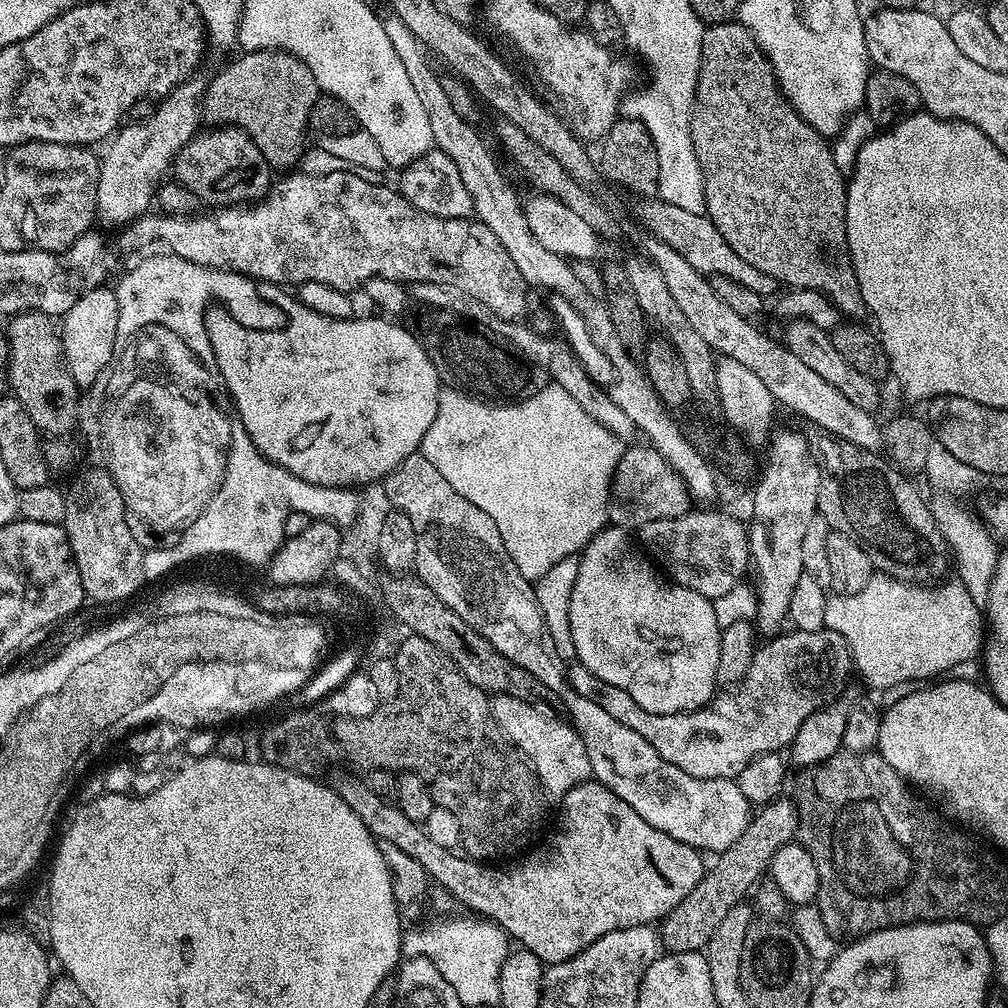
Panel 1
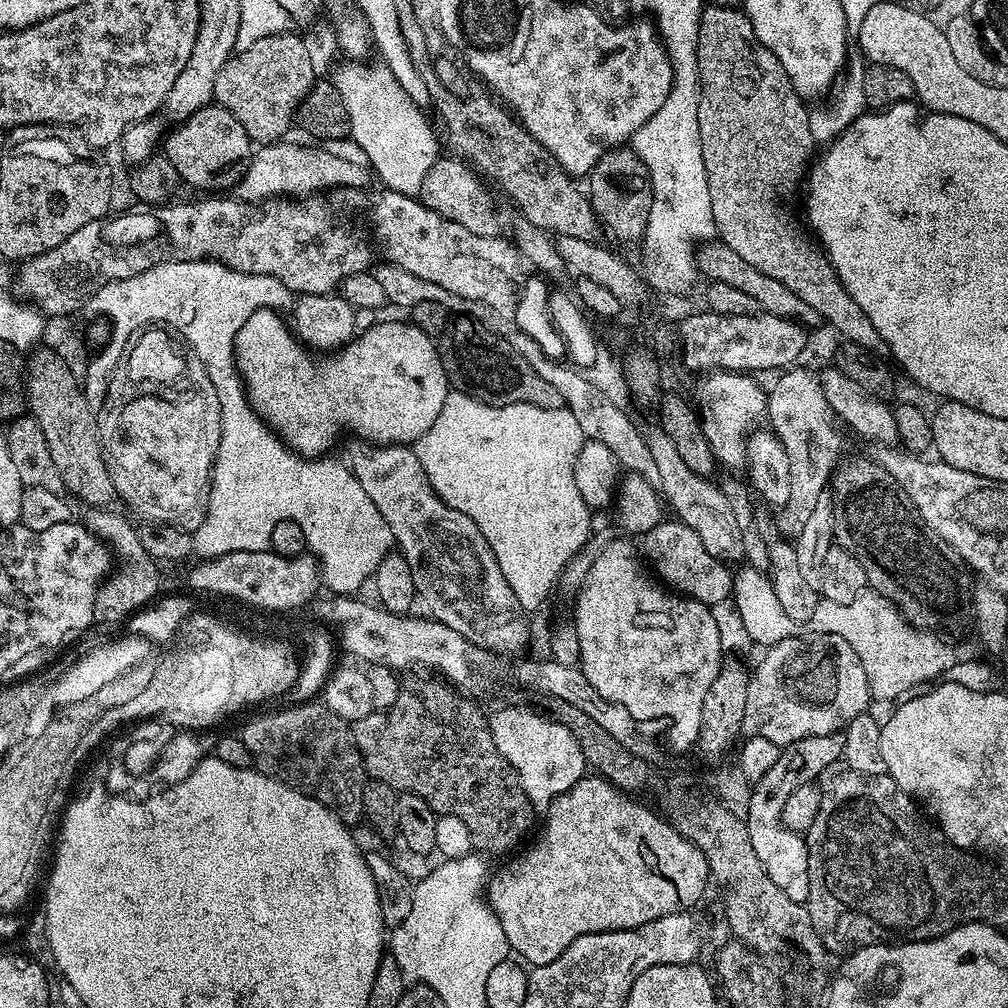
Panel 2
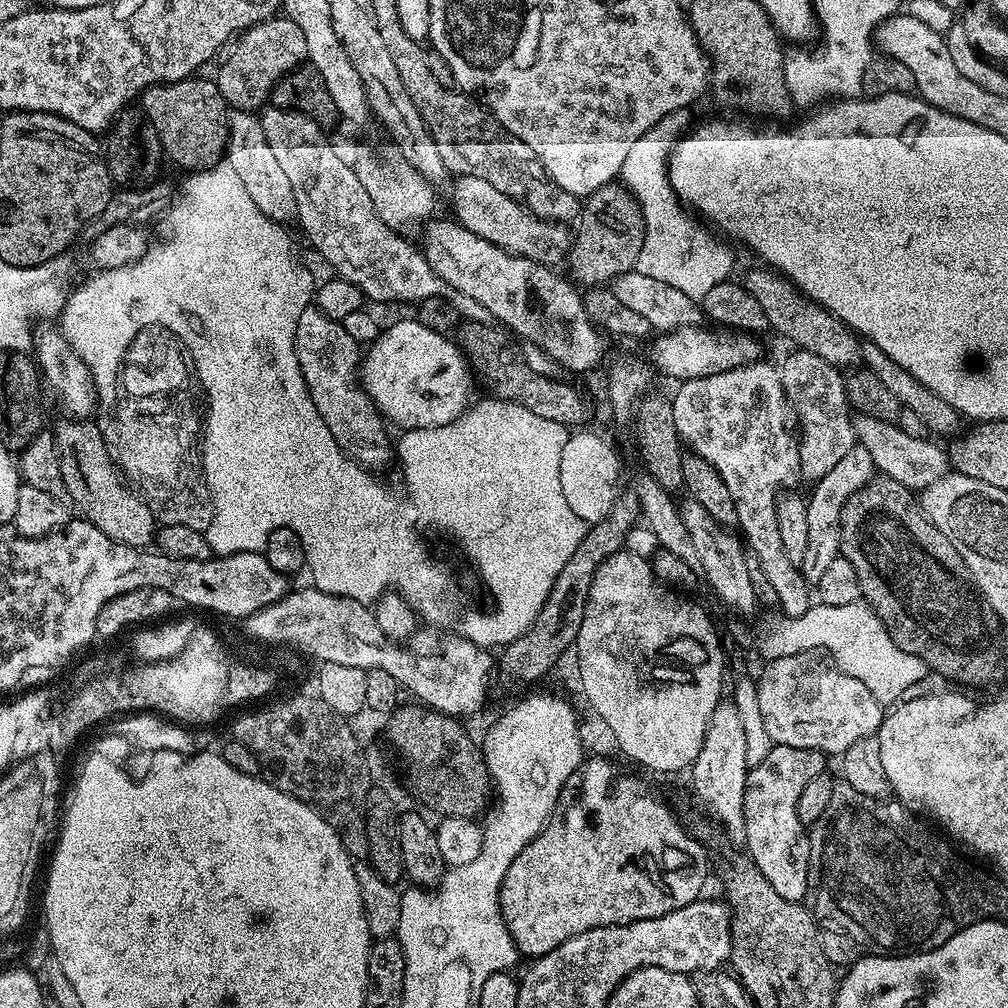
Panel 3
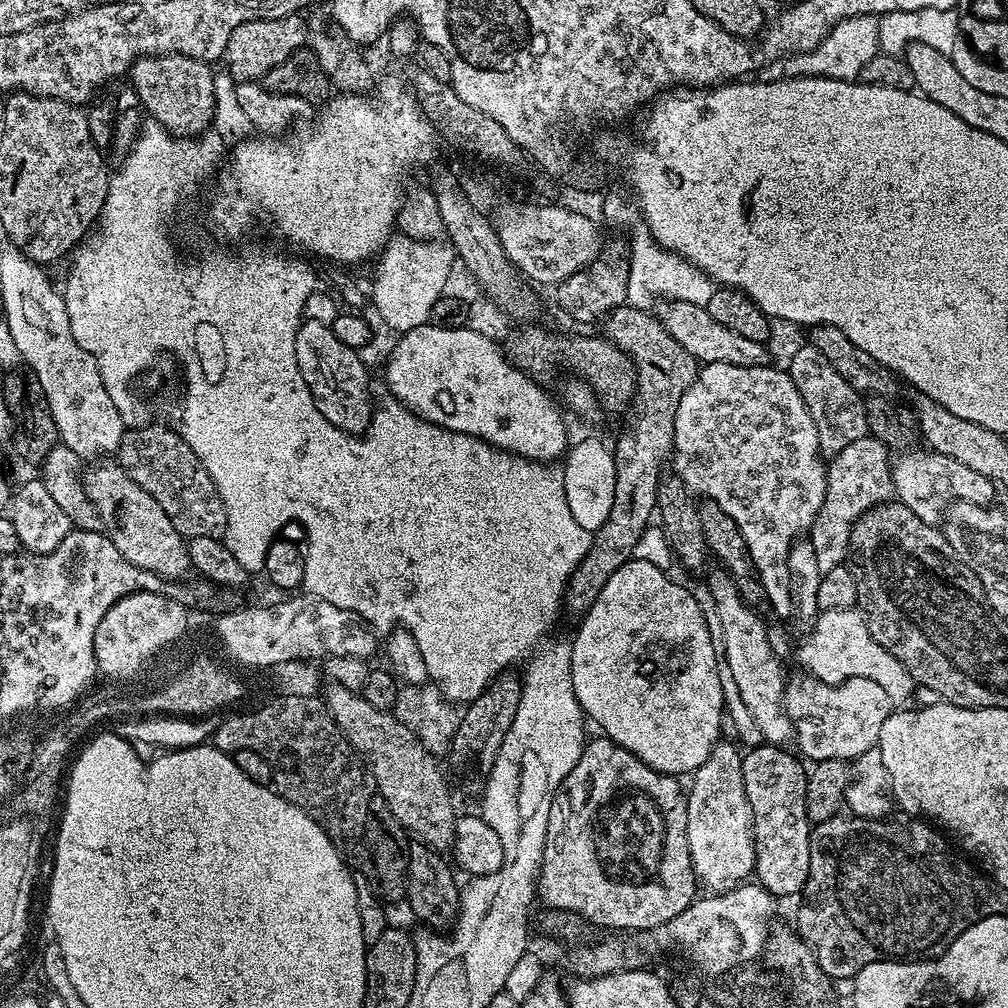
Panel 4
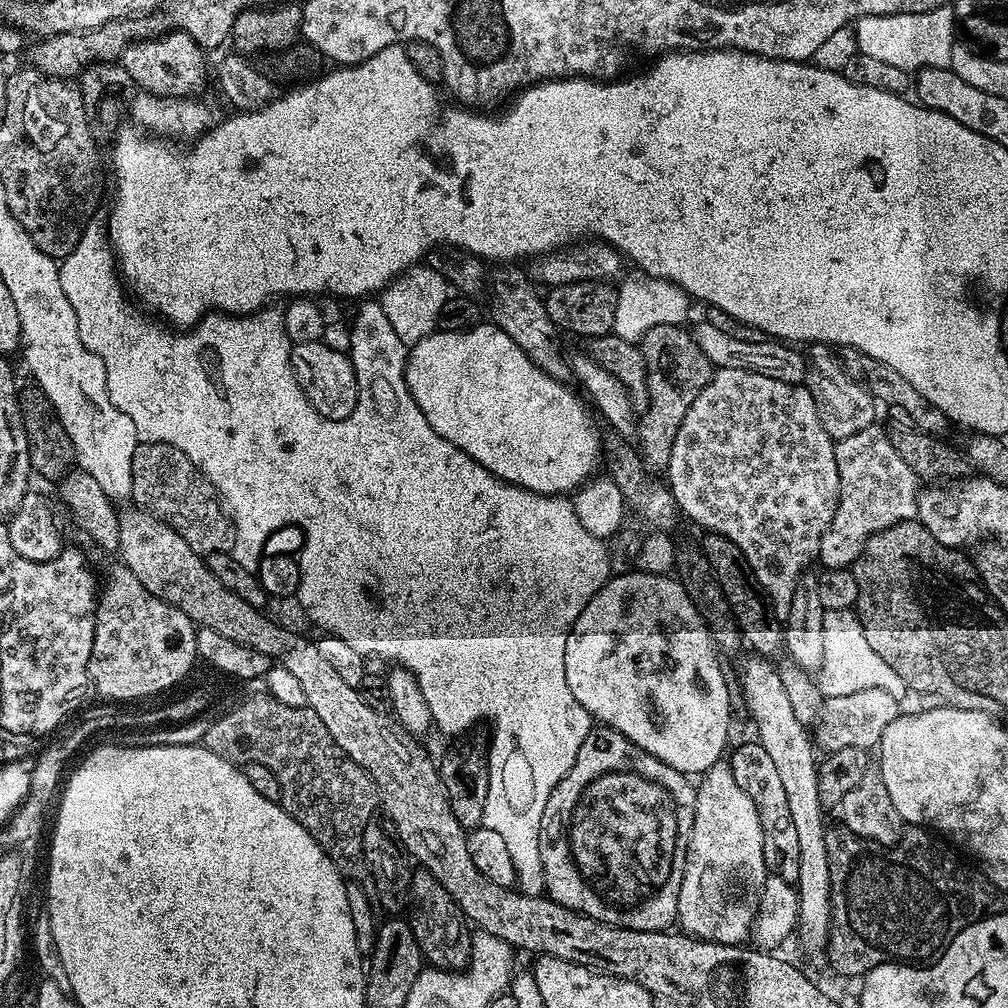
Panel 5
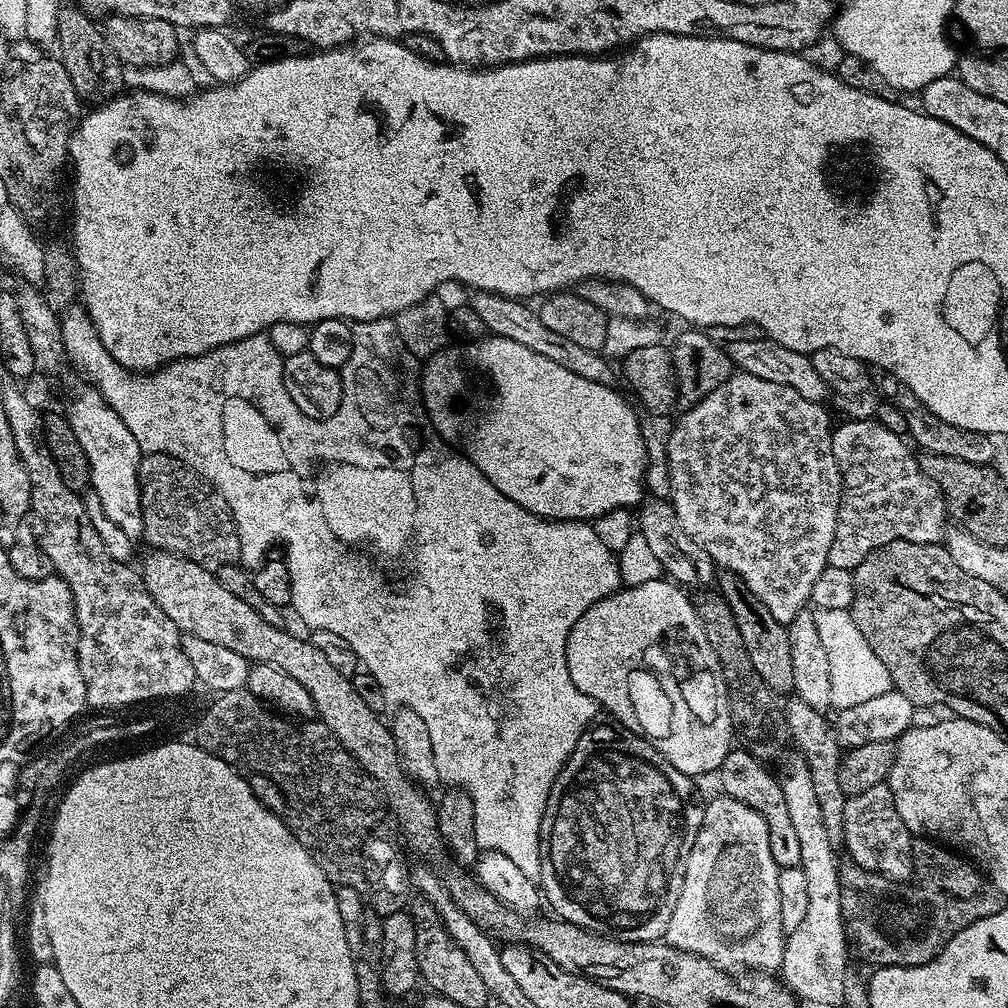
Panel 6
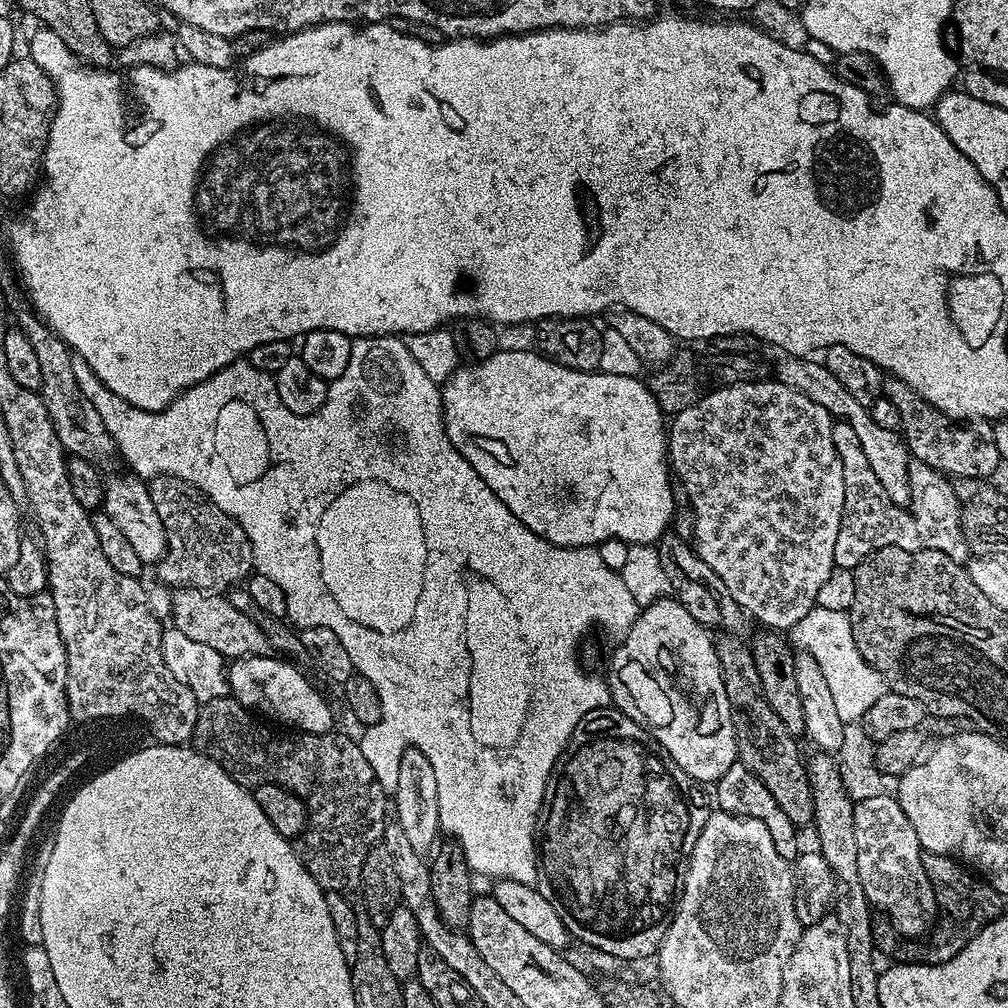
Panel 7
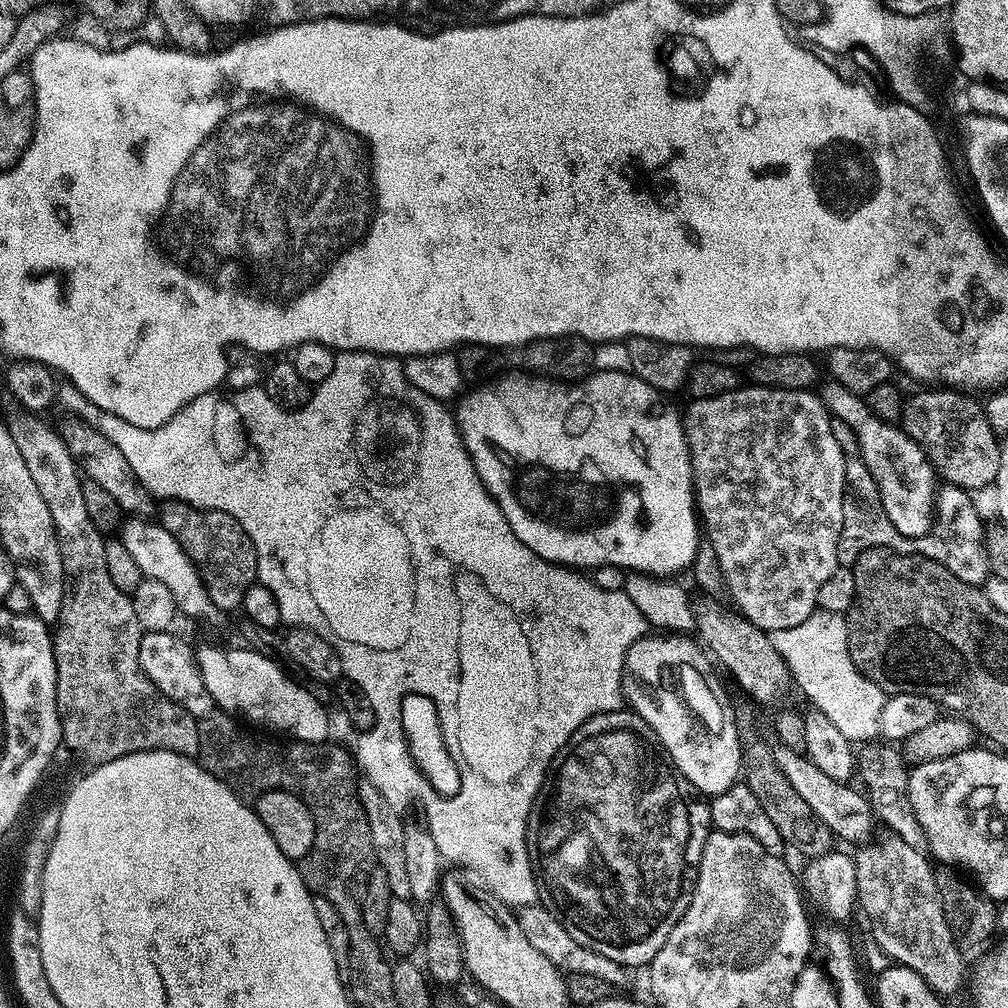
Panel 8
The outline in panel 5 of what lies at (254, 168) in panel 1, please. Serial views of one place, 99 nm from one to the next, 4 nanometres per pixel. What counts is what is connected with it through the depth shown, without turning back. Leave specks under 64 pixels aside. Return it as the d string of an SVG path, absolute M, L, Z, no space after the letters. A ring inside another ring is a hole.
M169 30L159 36L150 36L146 40L134 40L127 44L119 56L118 63L130 74L137 89L155 96L186 96L200 94L204 88L205 49L190 38L190 34Z

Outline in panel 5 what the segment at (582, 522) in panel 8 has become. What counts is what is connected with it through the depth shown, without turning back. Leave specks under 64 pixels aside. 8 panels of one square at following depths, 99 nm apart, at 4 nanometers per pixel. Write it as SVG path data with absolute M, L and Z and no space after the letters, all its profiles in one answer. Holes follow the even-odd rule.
M482 322L477 328L471 328L465 332L437 330L419 340L418 343L411 345L410 351L407 353L405 382L418 410L422 410L428 425L446 442L458 446L475 464L481 464L504 483L516 484L519 488L537 492L540 496L563 497L565 494L575 493L577 489L584 487L593 479L596 463L600 460L600 436L596 433L596 424L592 421L591 414L584 409L583 402L568 389L570 387L556 381L550 374L544 373L538 366L532 364L531 357L522 350L521 346L518 346L518 342L512 341L510 335L495 322Z

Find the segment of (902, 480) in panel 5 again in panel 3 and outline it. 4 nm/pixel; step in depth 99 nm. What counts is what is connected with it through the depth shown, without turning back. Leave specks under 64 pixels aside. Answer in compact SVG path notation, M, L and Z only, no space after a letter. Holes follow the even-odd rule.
M857 443L821 480L817 480L811 485L812 493L807 493L806 496L808 502L808 509L806 510L808 536L816 536L818 542L828 544L828 548L824 548L824 552L816 554L816 560L812 560L812 554L809 552L805 552L804 557L800 559L798 567L808 585L819 585L823 572L830 567L830 562L834 562L834 558L840 555L842 506L846 506L846 502L855 492L862 490L862 486L866 486L872 481L875 472L876 467L870 458L870 453L866 451L866 446Z

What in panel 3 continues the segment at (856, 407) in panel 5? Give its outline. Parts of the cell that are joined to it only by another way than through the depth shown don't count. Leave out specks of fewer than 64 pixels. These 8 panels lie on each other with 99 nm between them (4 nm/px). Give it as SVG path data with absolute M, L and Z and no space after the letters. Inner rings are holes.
M792 350L779 365L784 393L798 421L800 474L805 481L815 482L834 467L856 445L854 409L848 403L841 369L830 366L818 354Z

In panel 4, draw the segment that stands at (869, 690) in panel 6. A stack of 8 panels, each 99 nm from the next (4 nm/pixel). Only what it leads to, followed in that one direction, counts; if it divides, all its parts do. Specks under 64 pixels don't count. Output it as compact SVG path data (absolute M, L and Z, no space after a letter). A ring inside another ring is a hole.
M859 607L850 610L826 610L816 617L815 624L811 625L808 641L799 645L800 664L805 673L827 684L844 684L850 678L870 678L886 690L892 699L893 705L900 706L903 700L912 696L914 681L908 668L894 654L890 654L874 638L868 629L868 621Z

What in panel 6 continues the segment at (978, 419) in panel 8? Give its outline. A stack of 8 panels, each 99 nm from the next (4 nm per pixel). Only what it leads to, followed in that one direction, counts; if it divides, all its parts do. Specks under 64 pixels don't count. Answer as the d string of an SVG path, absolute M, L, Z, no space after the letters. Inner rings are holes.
M881 375L878 380L878 391L887 403L894 405L905 415L908 423L909 437L916 439L915 447L924 452L933 452L946 458L960 458L962 462L972 462L985 466L993 463L996 456L996 443L987 432L971 432L958 426L950 426L950 422L942 422L931 412L897 376Z

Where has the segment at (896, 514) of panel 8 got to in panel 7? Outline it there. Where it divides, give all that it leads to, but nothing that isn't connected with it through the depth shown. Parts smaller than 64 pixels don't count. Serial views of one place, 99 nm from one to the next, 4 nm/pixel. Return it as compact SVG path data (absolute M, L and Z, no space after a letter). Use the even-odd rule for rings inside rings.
M790 355L780 359L784 360L778 361L776 368L774 364L775 379L790 386L790 390L798 390L798 394L806 394L810 402L818 402L818 406L822 406L822 410L826 410L837 421L848 424L850 430L858 434L858 442L862 446L862 452L866 454L866 462L870 462L870 470L874 470L874 478L882 482L882 490L889 500L897 506L907 505L912 498L908 485L910 453L903 435L899 431L891 432L879 427L865 404L850 395L850 390L846 390L846 386L842 386L842 382L838 382L838 378L834 378L834 374L830 374L830 370L819 359Z

